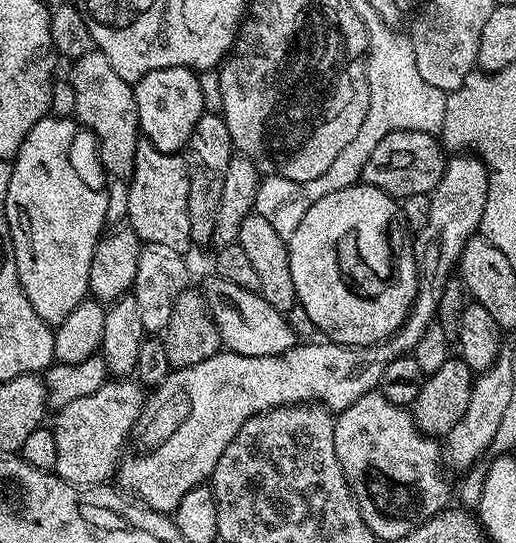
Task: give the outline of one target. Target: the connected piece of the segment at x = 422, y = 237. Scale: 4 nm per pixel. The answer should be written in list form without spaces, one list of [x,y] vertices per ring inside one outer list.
[[[452,155],[445,160],[442,179],[430,194],[430,220],[426,222],[426,227],[418,230],[412,242],[418,279],[412,311],[386,340],[379,341],[377,345],[359,347],[335,343],[297,343],[284,353],[261,357],[221,351],[210,355],[210,359],[202,359],[202,363],[194,363],[194,367],[173,369],[163,383],[155,386],[156,397],[147,398],[144,410],[140,412],[140,418],[136,421],[136,434],[131,442],[130,452],[118,466],[118,478],[120,477],[121,483],[125,485],[123,488],[133,489],[141,502],[150,503],[151,508],[159,513],[171,514],[178,507],[178,503],[182,503],[182,495],[186,495],[186,491],[190,491],[196,485],[205,484],[211,478],[214,467],[218,467],[218,459],[222,459],[222,451],[230,447],[242,423],[246,423],[254,415],[276,409],[280,405],[302,405],[312,402],[323,405],[329,411],[339,411],[362,399],[362,395],[373,392],[379,386],[382,371],[386,371],[386,363],[415,354],[418,339],[422,339],[422,335],[426,335],[426,331],[436,321],[436,312],[442,303],[442,291],[448,280],[457,272],[466,243],[470,238],[477,236],[482,211],[486,207],[487,194],[488,166],[479,156]]]

